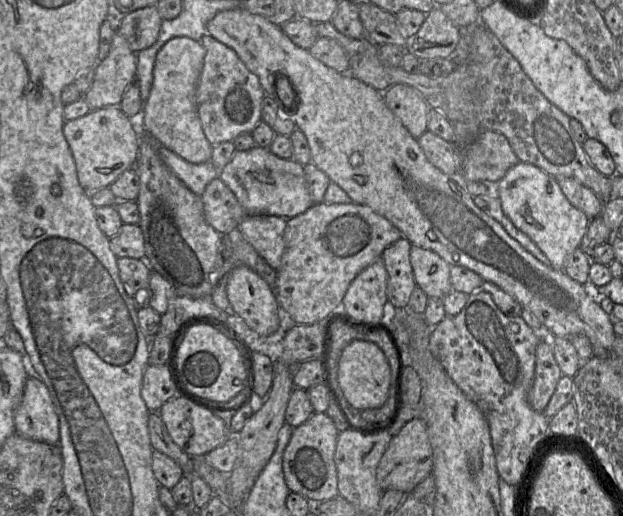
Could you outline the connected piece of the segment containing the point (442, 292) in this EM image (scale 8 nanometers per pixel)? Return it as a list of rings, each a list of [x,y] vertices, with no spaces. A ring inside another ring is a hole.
[[[412,245],[410,263],[416,285],[428,298],[444,299],[453,291],[451,266],[437,253]]]

